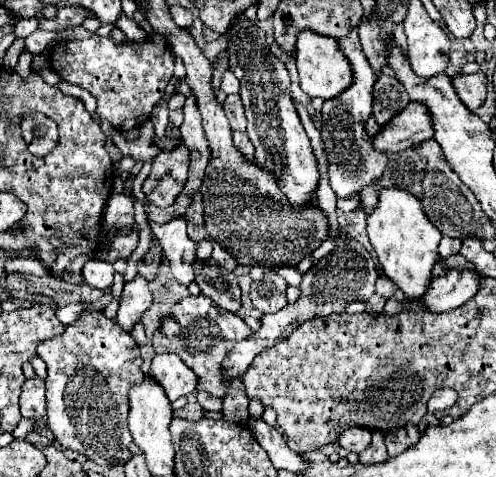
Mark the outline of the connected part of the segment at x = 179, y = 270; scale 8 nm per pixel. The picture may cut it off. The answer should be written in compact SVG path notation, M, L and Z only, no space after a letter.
M173 218L167 224L149 224L153 236L161 242L167 260L171 262L171 272L175 280L183 286L193 282L193 262L195 262L195 242L187 236L185 218Z

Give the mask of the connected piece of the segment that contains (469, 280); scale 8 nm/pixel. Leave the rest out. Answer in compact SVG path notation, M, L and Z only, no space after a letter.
M447 270L429 282L429 294L419 300L427 312L447 312L465 304L479 290L479 274L469 270Z

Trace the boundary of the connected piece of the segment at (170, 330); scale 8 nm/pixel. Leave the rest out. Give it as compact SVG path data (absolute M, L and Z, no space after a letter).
M167 316L167 318L161 322L161 332L165 332L165 336L169 336L169 340L177 340L177 336L181 334L181 328L179 328L179 324L173 320L173 316Z

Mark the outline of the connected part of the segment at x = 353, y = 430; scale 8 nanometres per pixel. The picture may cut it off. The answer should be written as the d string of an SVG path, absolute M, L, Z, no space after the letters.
M353 424L345 430L345 434L341 432L337 442L341 444L341 448L345 448L349 452L363 452L371 442L371 432L369 432L369 428L357 428Z

